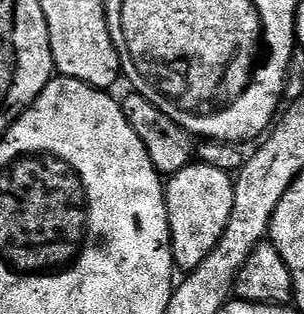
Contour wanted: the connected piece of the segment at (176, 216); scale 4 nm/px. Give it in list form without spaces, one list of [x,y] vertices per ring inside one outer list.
[[[192,161],[165,183],[167,216],[171,230],[171,257],[176,268],[190,273],[219,244],[233,213],[235,184],[219,167]]]

